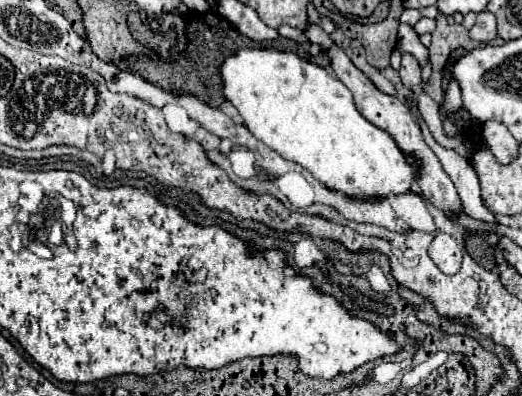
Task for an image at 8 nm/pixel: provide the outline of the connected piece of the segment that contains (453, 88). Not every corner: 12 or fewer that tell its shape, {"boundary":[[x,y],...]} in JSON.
{"boundary":[[451,79],[441,113],[455,113],[463,105],[459,81]]}

